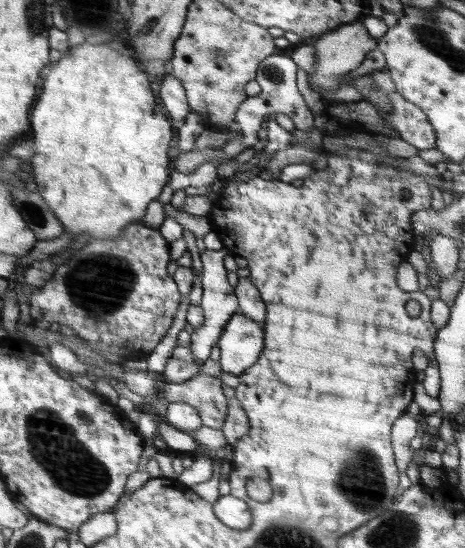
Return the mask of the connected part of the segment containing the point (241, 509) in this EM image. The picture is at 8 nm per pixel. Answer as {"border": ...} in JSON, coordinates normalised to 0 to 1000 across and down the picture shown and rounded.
{"border":[[[473,905],[458,922],[465,945],[503,967],[531,965],[544,954],[542,931],[525,912],[503,905]]]}

